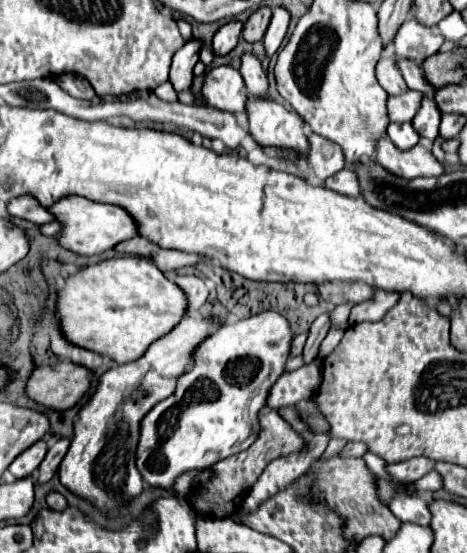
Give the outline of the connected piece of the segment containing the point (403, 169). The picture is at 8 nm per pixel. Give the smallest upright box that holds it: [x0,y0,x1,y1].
[377,137,445,181]

